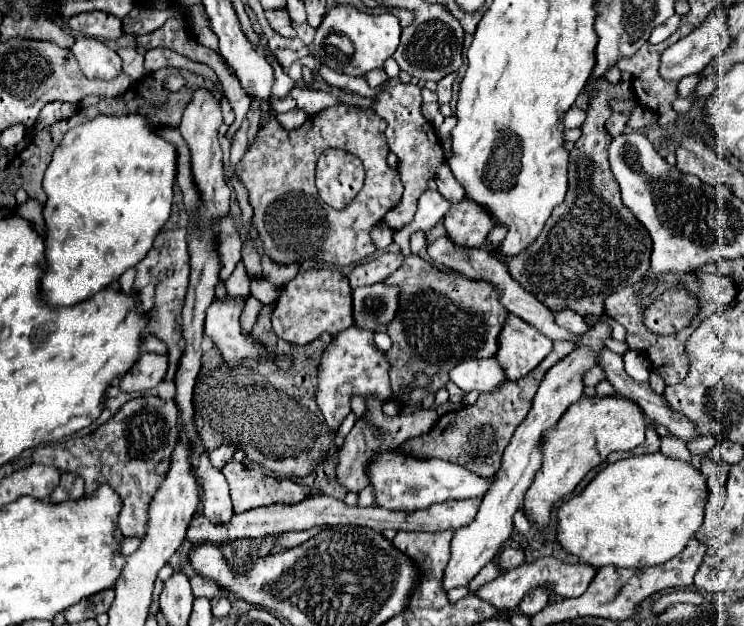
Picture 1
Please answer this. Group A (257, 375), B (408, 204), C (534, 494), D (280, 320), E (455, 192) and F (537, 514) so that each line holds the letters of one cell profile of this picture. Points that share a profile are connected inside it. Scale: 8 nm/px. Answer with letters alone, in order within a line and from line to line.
A
B
C F
D
E

